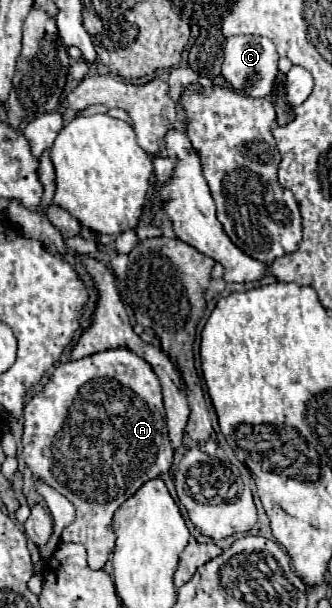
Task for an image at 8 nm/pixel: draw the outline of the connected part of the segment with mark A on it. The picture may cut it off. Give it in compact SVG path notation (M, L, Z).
M109 348L77 362L65 362L57 366L43 386L23 408L23 456L33 476L47 482L77 510L77 518L65 528L61 536L65 542L83 544L87 550L87 564L91 570L103 570L109 554L115 546L113 514L129 500L145 482L161 478L169 472L173 462L173 450L167 438L165 408L161 384L153 368L129 348Z

